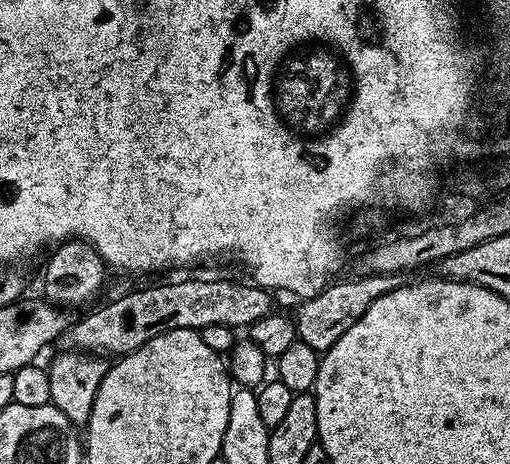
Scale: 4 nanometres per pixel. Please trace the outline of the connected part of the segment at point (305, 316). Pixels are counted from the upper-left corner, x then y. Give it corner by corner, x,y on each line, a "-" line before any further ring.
372,272
358,275
352,280
336,279
326,288
322,288
316,296
306,297
300,303
303,305
293,312
298,339
313,346
320,354
329,351
333,342
337,342
337,338
341,338
341,334
345,334
345,330
349,330
349,326
353,326
353,322
357,322
361,314
365,314
365,310
369,310
369,306
373,306
373,302
381,298
381,294
389,294
405,282
402,275
373,274

